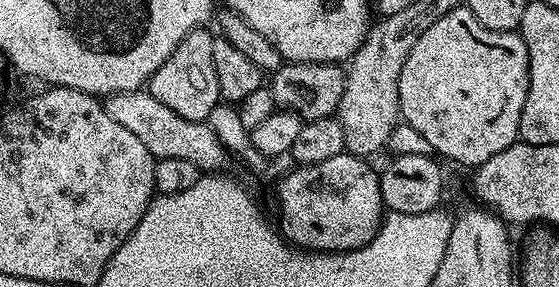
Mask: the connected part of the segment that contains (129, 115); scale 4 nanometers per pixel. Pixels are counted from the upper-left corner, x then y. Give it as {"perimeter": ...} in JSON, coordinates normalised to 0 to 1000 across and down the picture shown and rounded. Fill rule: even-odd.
{"perimeter":[[[261,307],[215,324],[193,324],[181,352],[188,401],[204,415],[224,456],[238,456],[252,498],[270,530],[272,547],[283,554],[333,554],[360,596],[392,596],[410,557],[410,537],[399,512],[399,488],[385,467],[381,443],[369,422],[347,422],[317,401],[295,359],[274,345],[274,331]]]}

